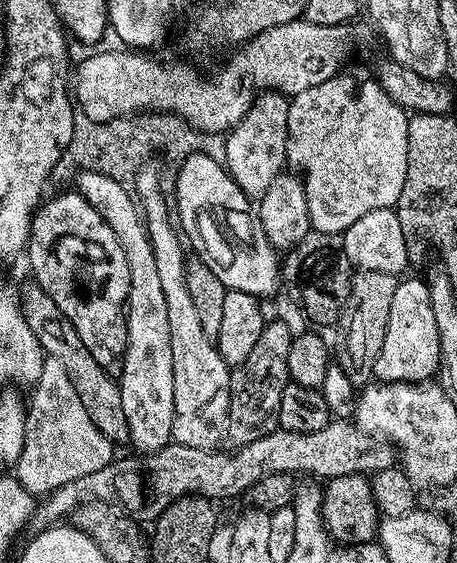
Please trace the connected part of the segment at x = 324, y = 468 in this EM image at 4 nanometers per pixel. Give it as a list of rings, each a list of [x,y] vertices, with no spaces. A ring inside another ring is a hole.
[[[332,420],[326,428],[318,432],[303,434],[302,432],[290,432],[277,428],[266,436],[254,440],[250,444],[236,448],[233,454],[220,454],[202,448],[186,448],[186,444],[178,444],[171,441],[160,451],[134,458],[117,457],[106,468],[98,468],[98,472],[90,472],[90,476],[78,476],[78,480],[70,480],[62,484],[51,494],[45,494],[39,499],[37,508],[28,521],[28,530],[44,530],[48,532],[53,529],[54,524],[67,519],[77,510],[83,502],[100,500],[106,504],[114,504],[122,513],[128,514],[135,522],[141,524],[155,523],[157,516],[166,512],[174,500],[178,500],[187,494],[201,494],[204,498],[219,500],[219,498],[236,498],[244,494],[248,489],[259,487],[260,482],[271,474],[291,474],[293,476],[304,474],[313,476],[318,480],[337,478],[338,476],[350,476],[351,474],[371,475],[378,470],[387,470],[393,465],[391,445],[374,438],[356,426],[352,420]]]

